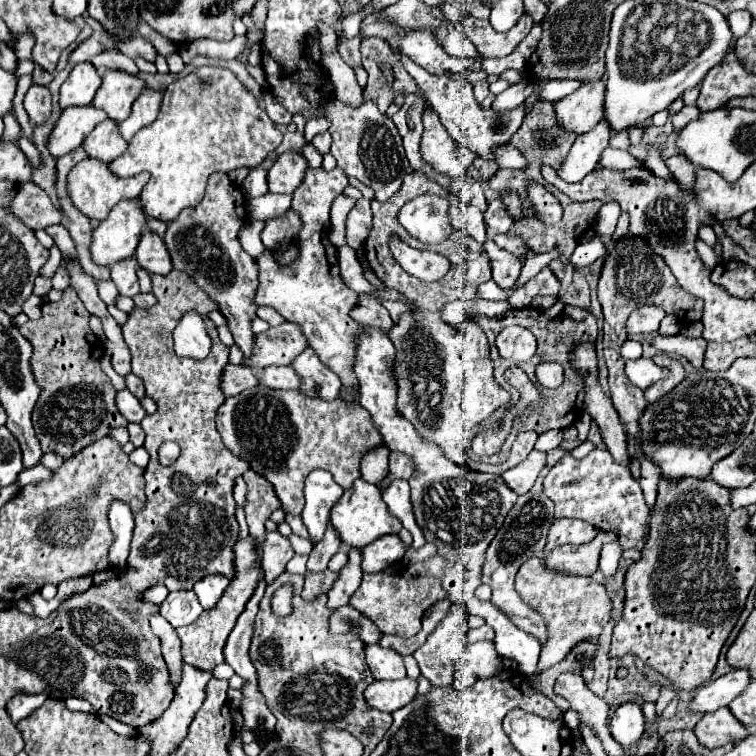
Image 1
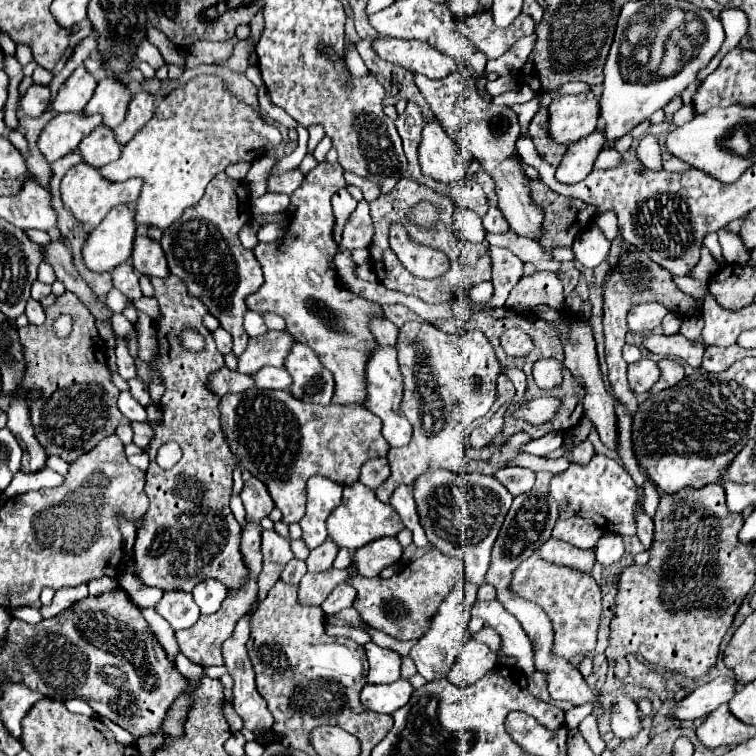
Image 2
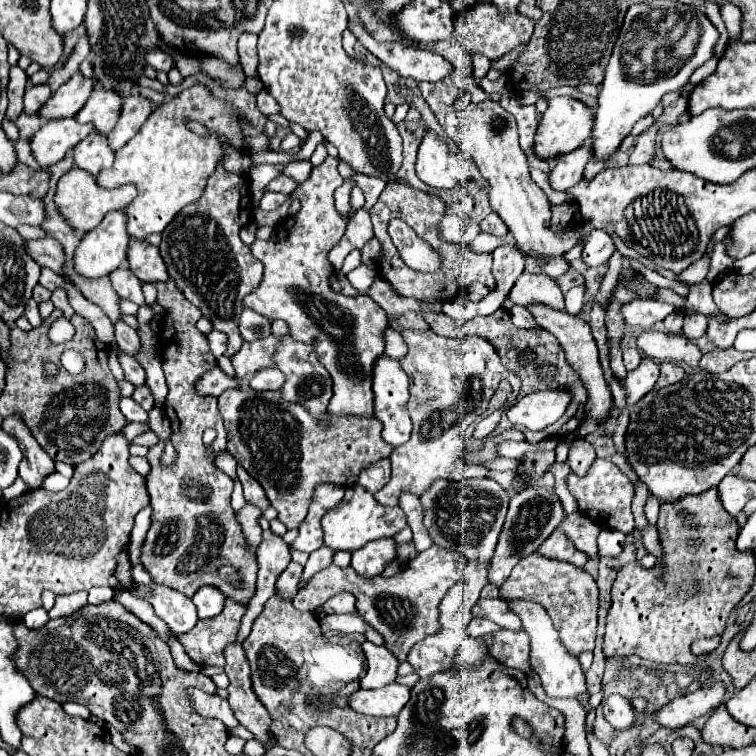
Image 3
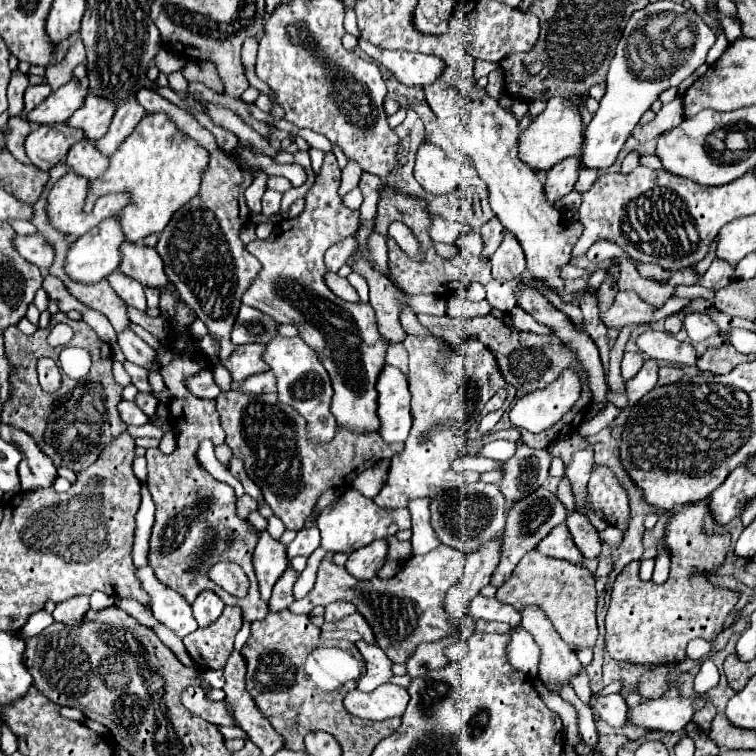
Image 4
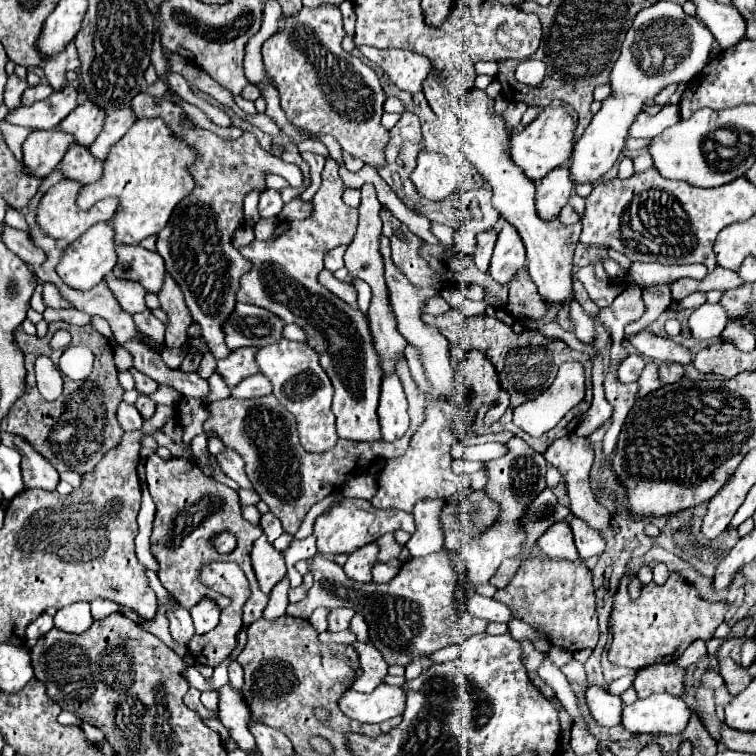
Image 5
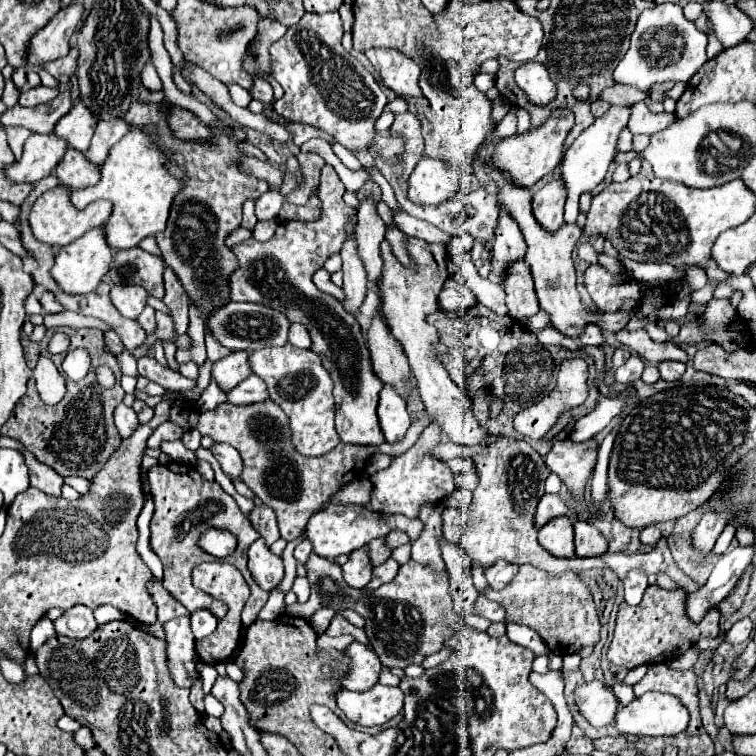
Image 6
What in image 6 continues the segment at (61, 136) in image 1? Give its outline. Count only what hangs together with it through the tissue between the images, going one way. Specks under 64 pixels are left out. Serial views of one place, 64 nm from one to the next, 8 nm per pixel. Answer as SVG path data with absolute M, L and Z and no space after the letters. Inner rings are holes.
M32 134L24 144L24 154L18 162L6 168L6 176L14 182L38 182L50 176L68 150L68 142L56 134Z

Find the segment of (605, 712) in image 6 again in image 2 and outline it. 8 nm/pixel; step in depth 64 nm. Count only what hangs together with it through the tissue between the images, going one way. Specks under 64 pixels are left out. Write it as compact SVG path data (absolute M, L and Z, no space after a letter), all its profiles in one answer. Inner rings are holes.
M618 696L612 710L612 732L620 740L630 740L642 730L638 704L632 698Z

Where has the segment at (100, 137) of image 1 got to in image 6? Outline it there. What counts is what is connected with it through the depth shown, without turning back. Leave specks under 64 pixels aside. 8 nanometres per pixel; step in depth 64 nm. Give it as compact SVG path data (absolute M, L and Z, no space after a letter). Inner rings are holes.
M68 148L64 158L56 166L56 176L60 184L68 186L70 190L94 186L100 180L100 166L92 164L84 152L76 148Z

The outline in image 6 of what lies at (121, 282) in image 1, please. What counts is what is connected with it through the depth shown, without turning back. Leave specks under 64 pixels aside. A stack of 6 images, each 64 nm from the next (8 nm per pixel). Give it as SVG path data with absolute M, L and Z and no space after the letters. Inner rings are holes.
M106 280L106 282L112 286L110 298L112 298L112 304L120 310L120 314L132 320L138 318L138 314L146 306L148 292L144 292L144 288L134 286L134 284L114 284L112 280Z

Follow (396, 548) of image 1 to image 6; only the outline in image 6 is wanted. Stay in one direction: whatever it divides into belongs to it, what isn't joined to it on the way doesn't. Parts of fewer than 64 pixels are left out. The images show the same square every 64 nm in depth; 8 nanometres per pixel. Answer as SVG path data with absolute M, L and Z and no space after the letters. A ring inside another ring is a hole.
M368 546L358 548L348 556L348 562L342 566L344 580L354 588L364 588L372 580L372 564L368 556Z

